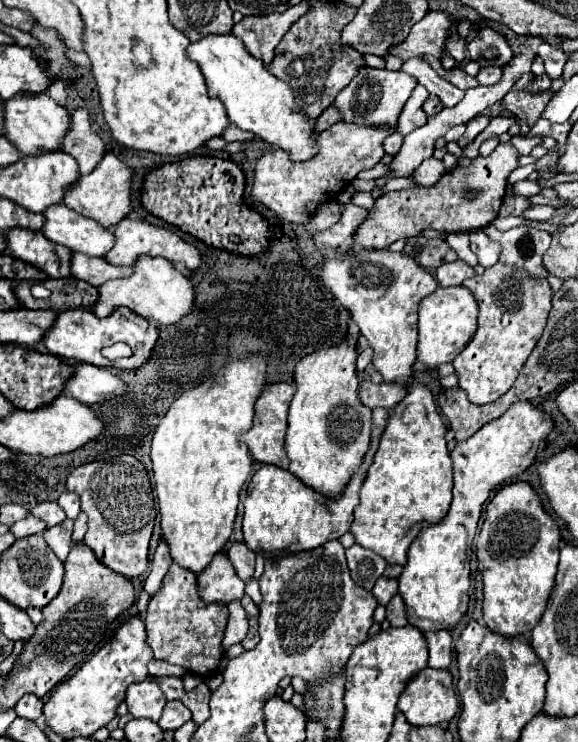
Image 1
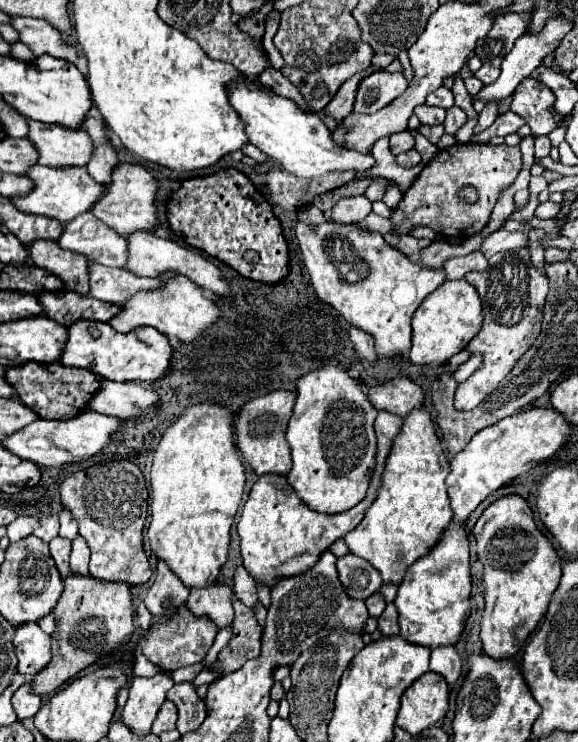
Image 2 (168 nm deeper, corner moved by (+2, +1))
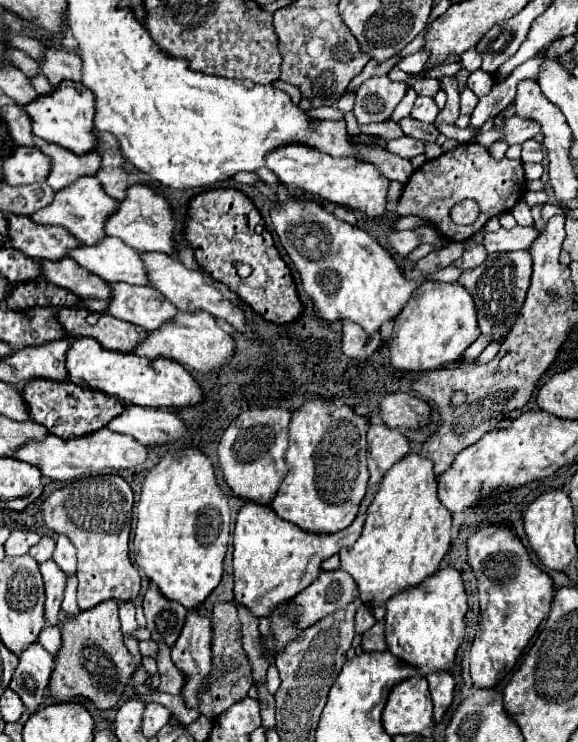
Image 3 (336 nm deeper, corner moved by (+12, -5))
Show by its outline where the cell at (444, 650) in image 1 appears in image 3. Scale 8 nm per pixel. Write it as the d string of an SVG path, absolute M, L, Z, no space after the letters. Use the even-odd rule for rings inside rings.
M438 670L438 672L426 674L426 680L430 684L430 694L432 694L432 700L434 700L434 722L440 722L446 708L452 702L454 678L446 670Z

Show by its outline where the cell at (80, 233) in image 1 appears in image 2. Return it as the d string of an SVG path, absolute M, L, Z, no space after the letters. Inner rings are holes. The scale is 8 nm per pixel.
M92 212L80 214L74 222L68 222L58 244L90 258L90 262L96 264L104 264L110 268L126 266L128 240L108 228L102 220L96 220Z

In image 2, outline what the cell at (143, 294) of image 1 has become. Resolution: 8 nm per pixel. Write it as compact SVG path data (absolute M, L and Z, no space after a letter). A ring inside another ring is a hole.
M176 276L164 282L160 296L158 294L136 294L136 298L130 298L130 302L124 304L122 314L118 314L118 318L114 318L110 326L124 334L136 328L152 326L164 336L176 336L182 342L194 342L198 336L202 336L206 328L214 326L218 318L220 318L220 308L216 306L216 302L212 298L206 298L202 288L194 286L194 282L190 282L188 278Z

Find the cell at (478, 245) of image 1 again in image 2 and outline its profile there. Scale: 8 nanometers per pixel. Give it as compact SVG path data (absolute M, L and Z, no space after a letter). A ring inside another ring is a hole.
M502 228L502 230L494 232L490 238L486 238L486 242L482 244L482 252L490 258L490 256L494 256L496 252L502 252L502 250L522 248L522 246L526 246L526 240L528 240L528 236L520 230L508 232L508 230Z

